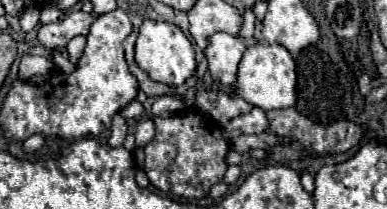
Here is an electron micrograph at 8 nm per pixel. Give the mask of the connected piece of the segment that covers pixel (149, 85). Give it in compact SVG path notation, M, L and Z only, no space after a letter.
M131 63L129 69L131 69L131 73L137 77L139 87L147 93L147 97L159 97L159 95L171 93L171 87L167 87L167 85L163 85L163 83L157 83L157 81L149 79L149 75L147 75L143 69L139 69L137 63Z

